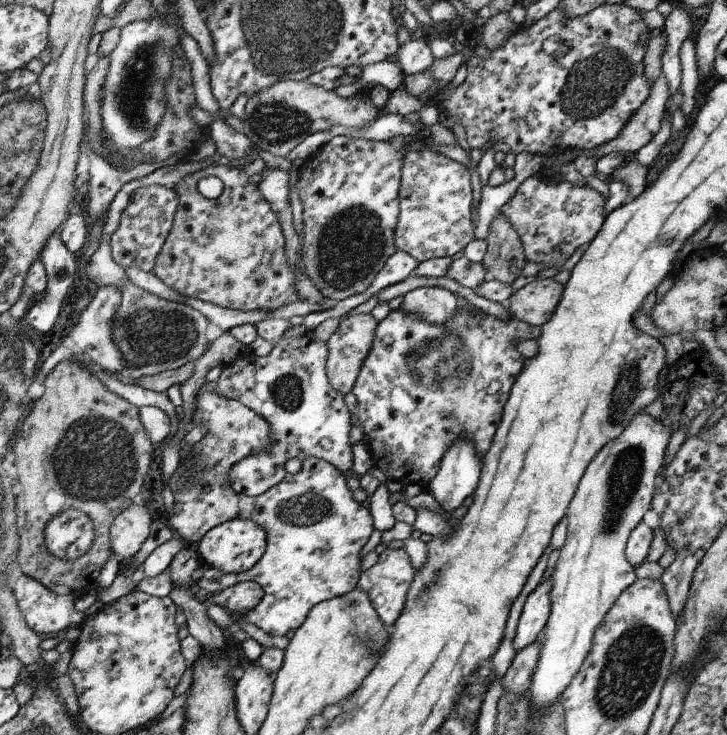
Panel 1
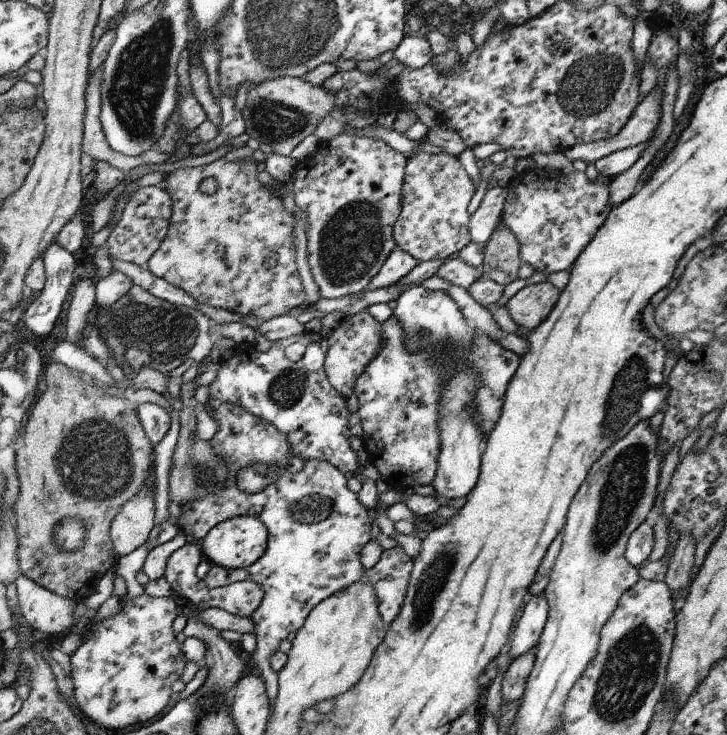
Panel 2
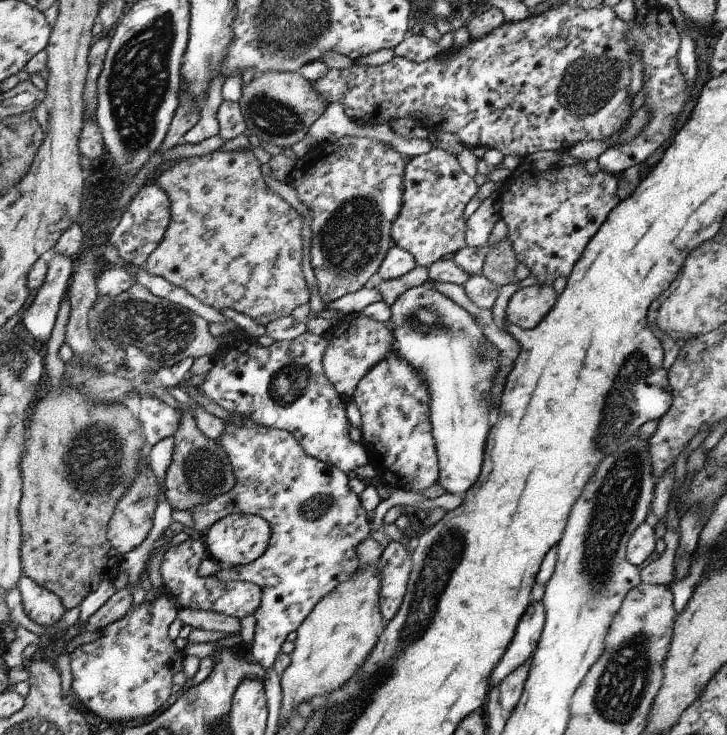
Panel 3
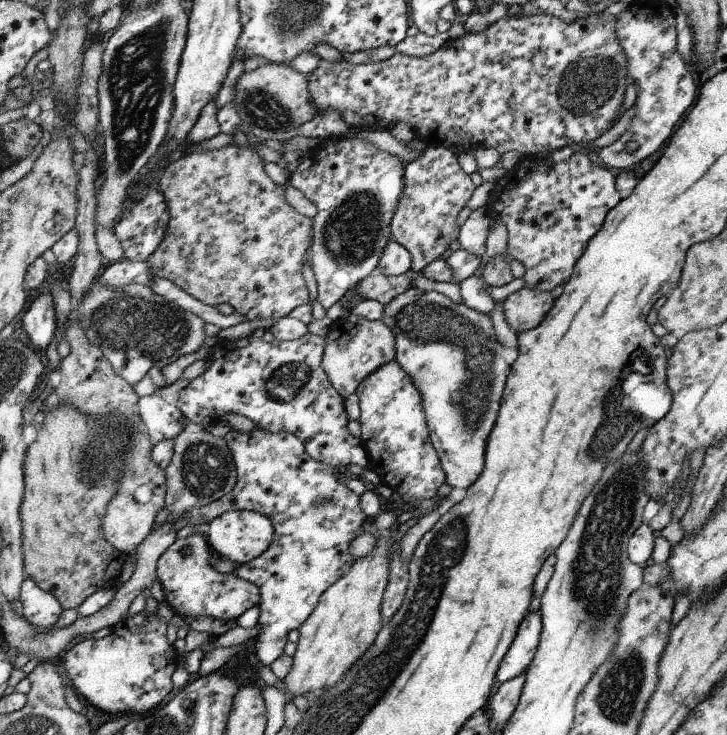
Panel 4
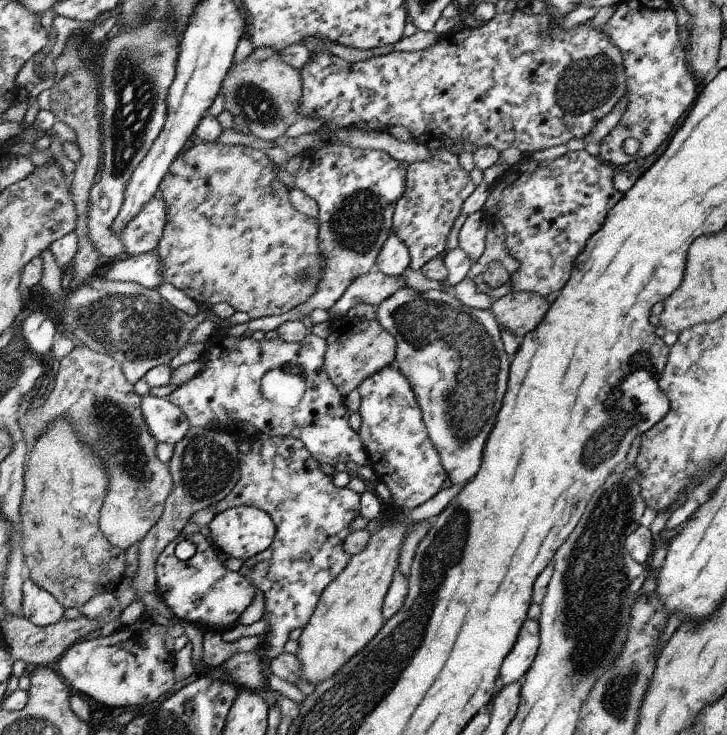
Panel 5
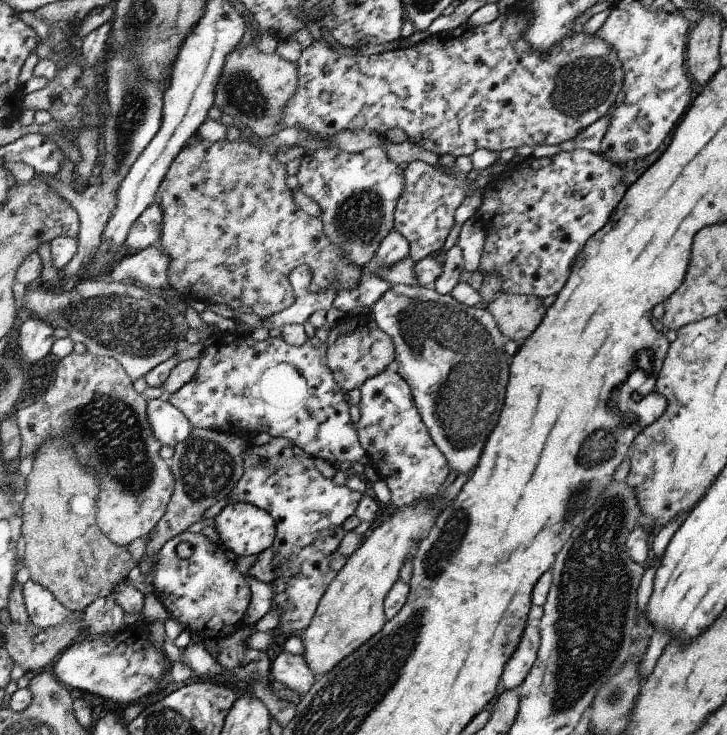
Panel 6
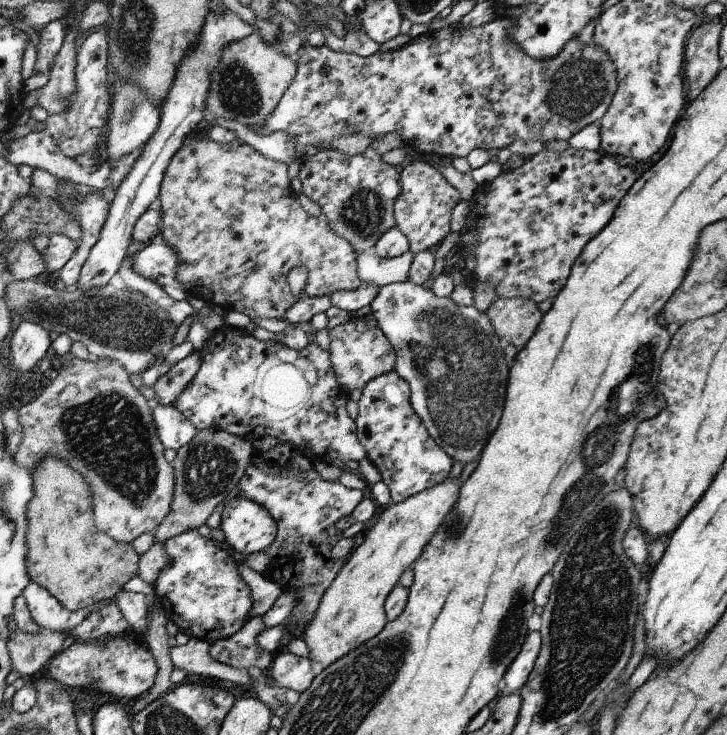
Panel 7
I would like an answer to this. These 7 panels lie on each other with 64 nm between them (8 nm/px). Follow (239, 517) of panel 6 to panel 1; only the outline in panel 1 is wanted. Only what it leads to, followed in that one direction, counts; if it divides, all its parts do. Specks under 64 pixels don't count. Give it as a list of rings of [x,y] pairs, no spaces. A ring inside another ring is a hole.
[[[234,519],[210,529],[195,545],[195,549],[201,564],[230,574],[250,570],[262,558],[266,545],[266,531],[258,523],[248,519]]]

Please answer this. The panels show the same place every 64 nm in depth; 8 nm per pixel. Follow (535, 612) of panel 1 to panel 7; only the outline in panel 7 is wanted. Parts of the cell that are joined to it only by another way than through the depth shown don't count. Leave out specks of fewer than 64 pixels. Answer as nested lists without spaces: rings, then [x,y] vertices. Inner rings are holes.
[[[530,631],[516,658],[509,664],[502,680],[502,693],[514,693],[525,683],[532,672],[541,647],[541,636],[538,631]]]

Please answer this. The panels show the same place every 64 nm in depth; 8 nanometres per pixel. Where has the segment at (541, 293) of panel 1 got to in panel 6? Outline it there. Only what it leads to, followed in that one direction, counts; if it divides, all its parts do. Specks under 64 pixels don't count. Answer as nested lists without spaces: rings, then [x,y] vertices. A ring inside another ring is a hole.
[[[504,293],[492,301],[487,310],[492,314],[503,337],[519,344],[534,333],[547,312],[543,300],[536,296],[507,296]]]

